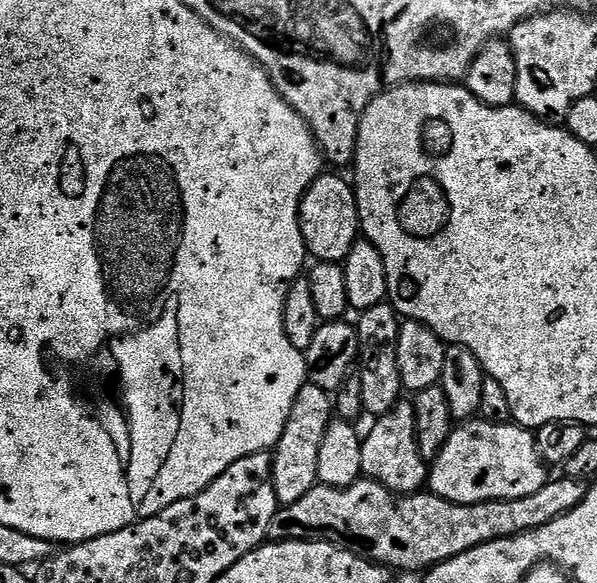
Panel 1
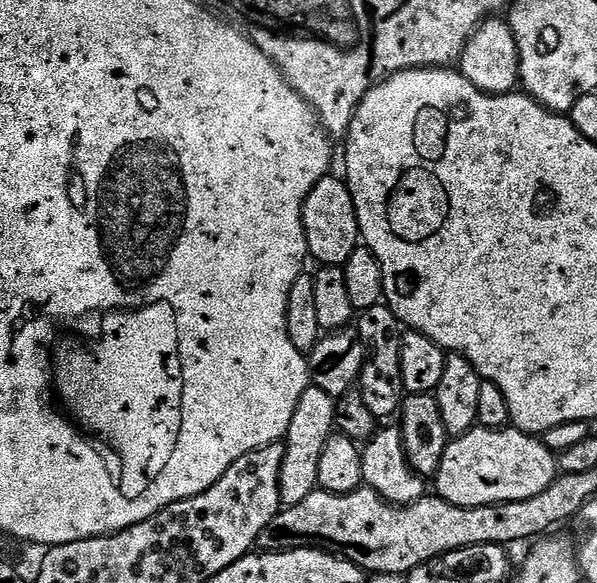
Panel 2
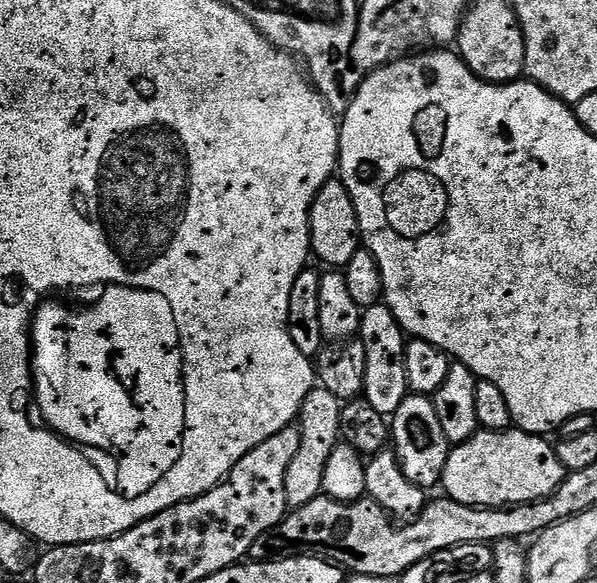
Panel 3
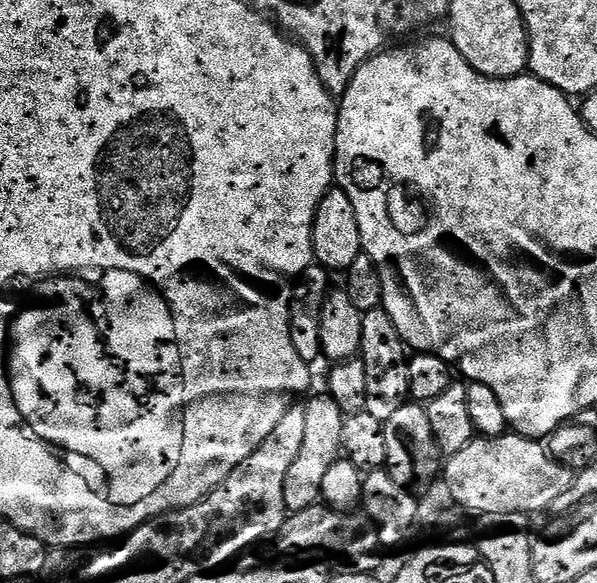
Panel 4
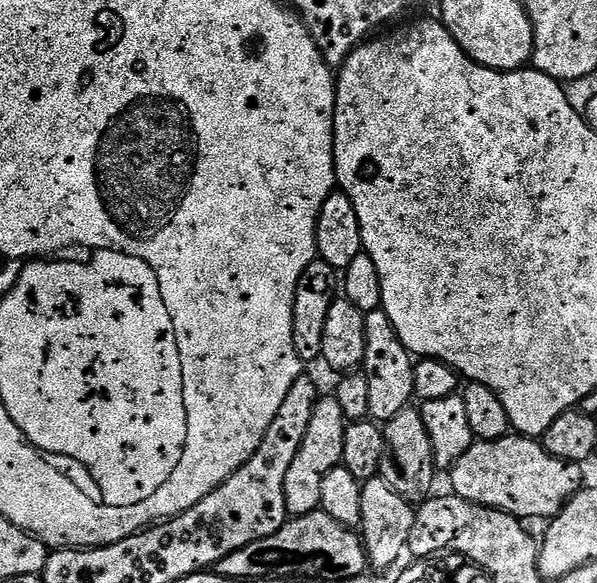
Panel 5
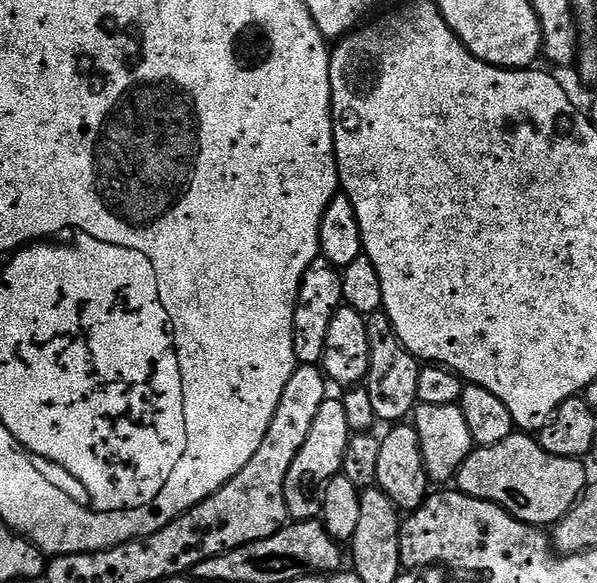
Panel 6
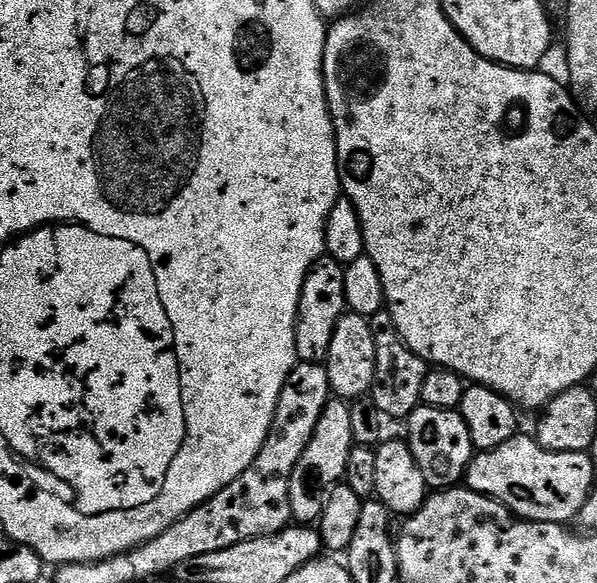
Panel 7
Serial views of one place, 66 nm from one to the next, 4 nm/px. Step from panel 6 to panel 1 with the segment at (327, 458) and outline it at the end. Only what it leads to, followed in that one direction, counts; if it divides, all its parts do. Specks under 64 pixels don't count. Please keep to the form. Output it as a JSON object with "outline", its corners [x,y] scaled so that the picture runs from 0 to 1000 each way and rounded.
{"outline":[[[519,655],[509,659],[506,669],[499,669],[499,683],[492,683],[492,703],[486,703],[479,738],[472,738],[472,751],[454,777],[464,866],[499,861],[499,854],[519,847],[519,840],[531,835],[533,772],[539,772],[539,751],[546,751],[546,738],[556,729],[558,719],[559,686],[553,674]]]}

